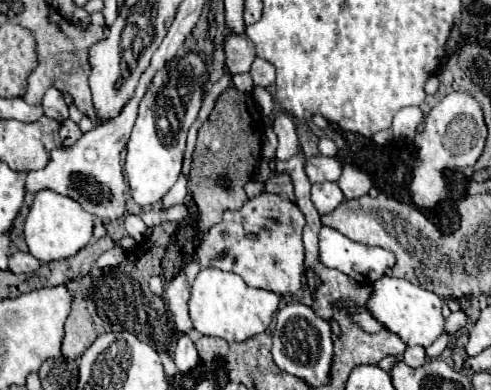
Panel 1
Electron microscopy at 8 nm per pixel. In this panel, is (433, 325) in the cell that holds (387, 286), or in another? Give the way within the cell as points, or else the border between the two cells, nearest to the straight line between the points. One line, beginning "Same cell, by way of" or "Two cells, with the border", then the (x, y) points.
Same cell, by way of (403, 299), (413, 307)

